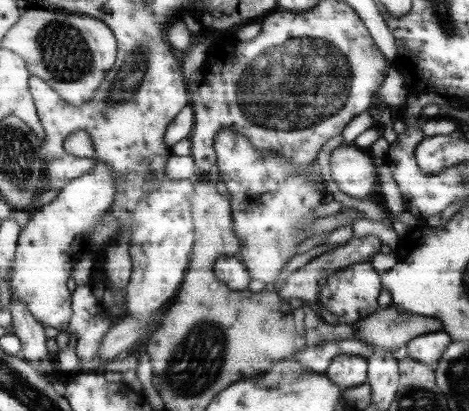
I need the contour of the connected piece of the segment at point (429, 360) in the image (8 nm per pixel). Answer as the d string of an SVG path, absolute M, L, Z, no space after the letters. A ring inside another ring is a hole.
M443 330L415 336L405 344L406 356L414 362L433 366L450 341L450 337Z

